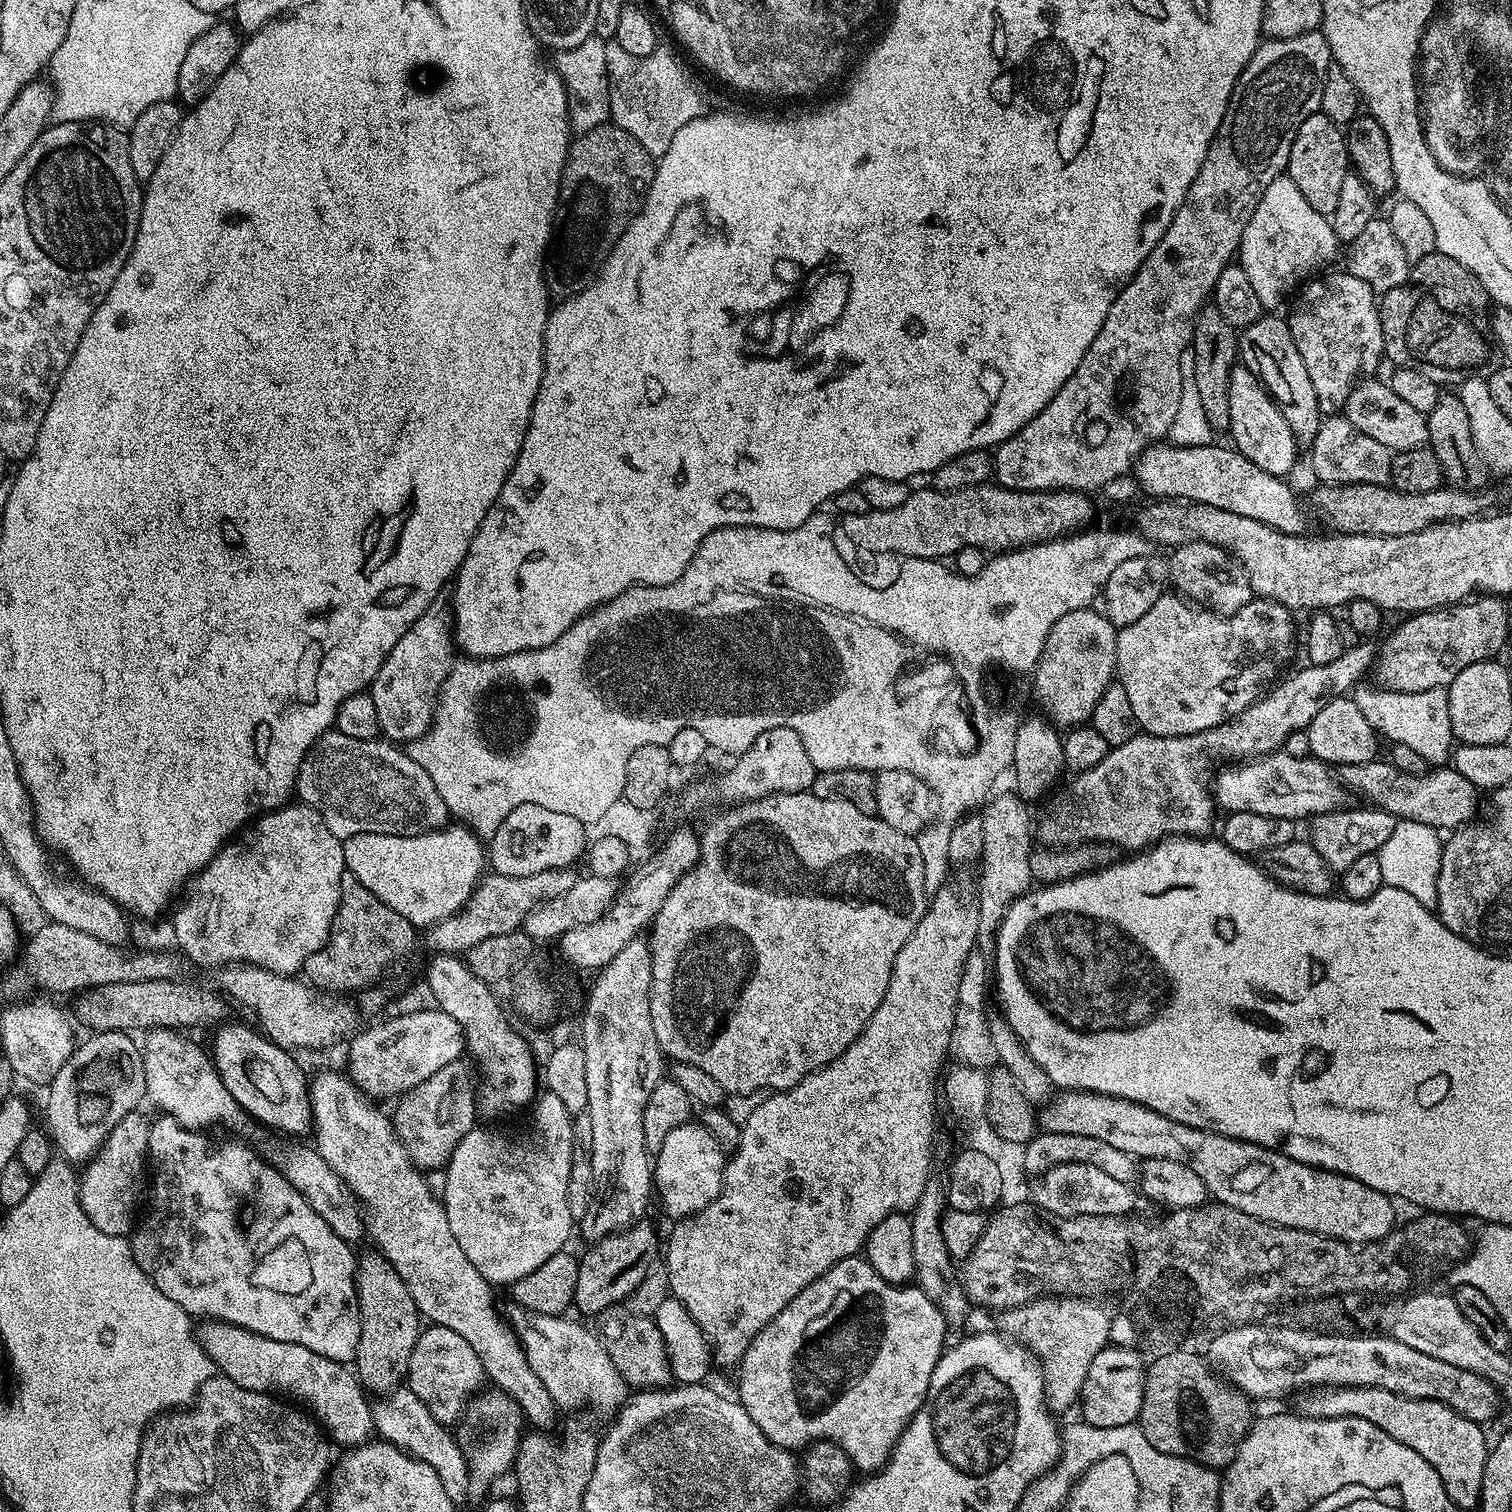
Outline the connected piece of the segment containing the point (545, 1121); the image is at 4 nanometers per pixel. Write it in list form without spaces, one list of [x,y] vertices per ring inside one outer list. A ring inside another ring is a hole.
[[[541,1091],[531,1105],[532,1129],[521,1136],[503,1136],[500,1132],[491,1132],[488,1128],[472,1128],[454,1146],[454,1154],[443,1169],[444,1192],[442,1203],[450,1230],[462,1246],[462,1254],[470,1258],[474,1270],[482,1274],[489,1285],[505,1284],[511,1286],[526,1278],[533,1270],[538,1270],[542,1262],[554,1258],[554,1254],[565,1251],[568,1239],[574,1236],[574,1221],[568,1205],[568,1183],[572,1169],[572,1154],[577,1143],[578,1132],[572,1128],[573,1113],[566,1110],[554,1093]]]

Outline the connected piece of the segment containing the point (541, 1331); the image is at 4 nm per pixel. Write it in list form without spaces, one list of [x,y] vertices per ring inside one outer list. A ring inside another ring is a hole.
[[[509,1303],[507,1323],[515,1333],[517,1340],[524,1351],[526,1362],[529,1363],[534,1374],[538,1374],[538,1379],[546,1386],[547,1393],[556,1404],[557,1409],[572,1408],[568,1410],[580,1410],[583,1404],[589,1404],[596,1412],[615,1413],[620,1405],[624,1403],[629,1395],[629,1385],[625,1384],[620,1377],[620,1370],[610,1362],[610,1356],[600,1345],[596,1338],[596,1333],[591,1327],[588,1328],[579,1319],[568,1320],[567,1315],[563,1316],[540,1316],[536,1312],[527,1312],[520,1304]]]

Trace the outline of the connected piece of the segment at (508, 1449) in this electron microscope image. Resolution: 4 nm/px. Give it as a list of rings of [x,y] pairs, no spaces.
[[[484,1390],[467,1405],[466,1411],[455,1429],[454,1435],[468,1464],[473,1485],[488,1484],[495,1476],[511,1469],[516,1463],[516,1451],[526,1428],[524,1413],[506,1393]]]

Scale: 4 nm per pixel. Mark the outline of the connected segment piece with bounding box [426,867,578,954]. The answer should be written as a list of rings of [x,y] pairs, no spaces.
[[[571,867],[542,870],[539,874],[525,876],[503,876],[497,872],[485,875],[470,898],[453,916],[442,922],[431,925],[427,929],[428,944],[433,953],[451,952],[465,954],[478,942],[486,938],[497,937],[498,934],[510,934],[523,925],[526,914],[534,910],[534,906],[542,906],[542,902],[550,902],[550,898],[558,898],[566,894],[570,886],[578,879]]]

